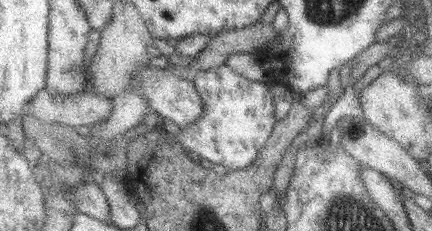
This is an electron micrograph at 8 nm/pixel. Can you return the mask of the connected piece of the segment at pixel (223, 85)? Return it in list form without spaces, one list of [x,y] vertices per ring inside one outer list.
[[[228,64],[199,71],[195,82],[205,101],[205,116],[189,126],[181,127],[181,132],[174,136],[175,141],[227,169],[248,169],[271,141],[279,123],[270,83],[250,79]]]

